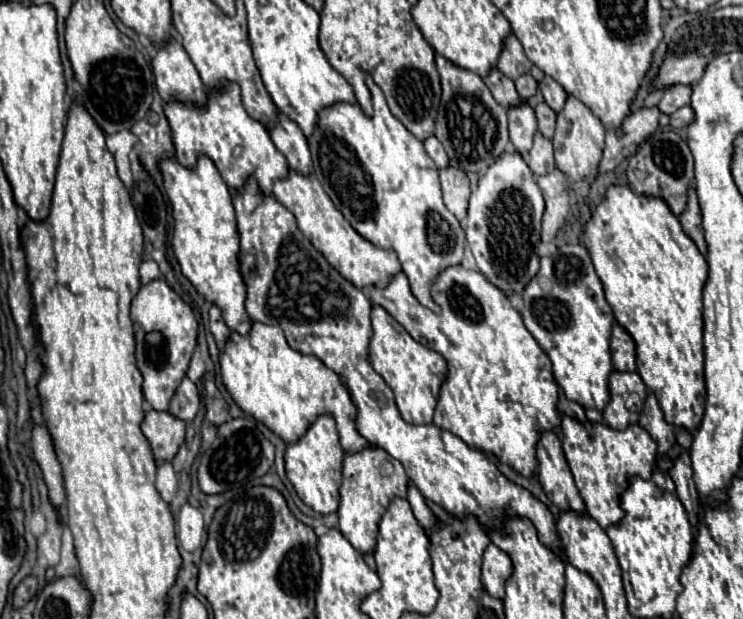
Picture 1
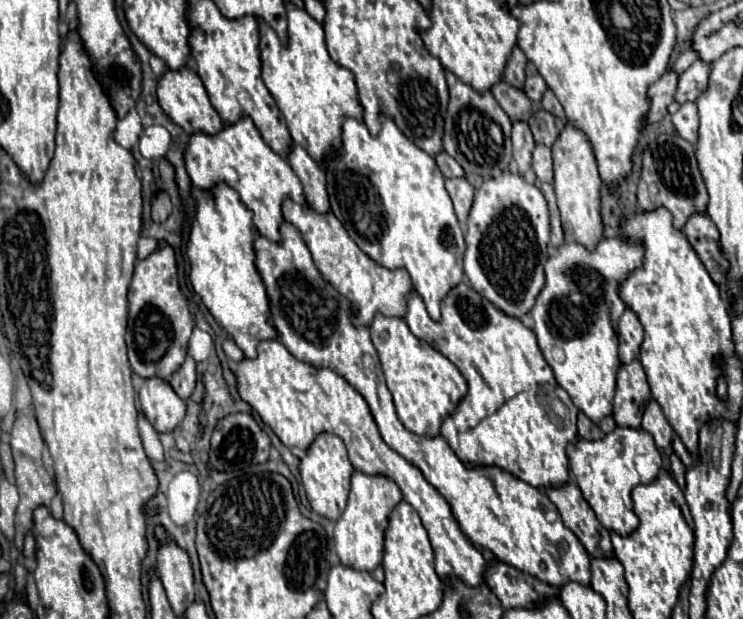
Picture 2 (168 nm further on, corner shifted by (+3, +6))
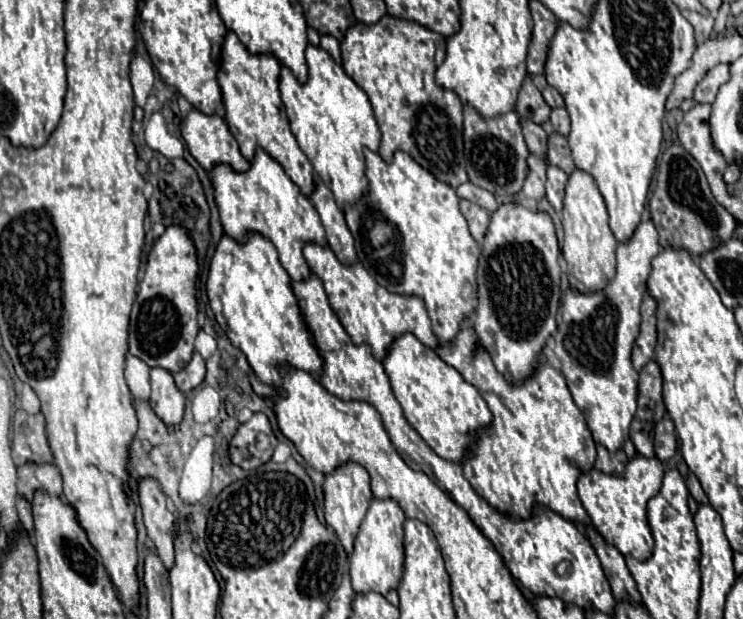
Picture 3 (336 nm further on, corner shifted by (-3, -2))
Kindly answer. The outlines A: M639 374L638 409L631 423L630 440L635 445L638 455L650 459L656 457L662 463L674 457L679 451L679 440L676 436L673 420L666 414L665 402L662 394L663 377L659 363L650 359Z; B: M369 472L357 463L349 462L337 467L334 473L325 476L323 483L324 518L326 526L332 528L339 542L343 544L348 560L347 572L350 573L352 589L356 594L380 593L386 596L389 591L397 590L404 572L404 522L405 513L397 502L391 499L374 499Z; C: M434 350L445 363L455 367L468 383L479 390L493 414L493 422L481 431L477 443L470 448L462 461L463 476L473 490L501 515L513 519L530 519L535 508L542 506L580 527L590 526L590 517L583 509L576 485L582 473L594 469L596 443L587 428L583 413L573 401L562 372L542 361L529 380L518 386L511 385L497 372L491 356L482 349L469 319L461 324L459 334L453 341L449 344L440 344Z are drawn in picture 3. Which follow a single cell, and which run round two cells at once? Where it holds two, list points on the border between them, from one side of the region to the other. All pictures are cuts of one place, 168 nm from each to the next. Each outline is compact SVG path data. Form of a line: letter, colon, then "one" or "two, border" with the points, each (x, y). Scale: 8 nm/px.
A: two, border (666, 415), (653, 429), (653, 450), (656, 456)
B: two, border (373, 497), (356, 532), (350, 558)
C: one

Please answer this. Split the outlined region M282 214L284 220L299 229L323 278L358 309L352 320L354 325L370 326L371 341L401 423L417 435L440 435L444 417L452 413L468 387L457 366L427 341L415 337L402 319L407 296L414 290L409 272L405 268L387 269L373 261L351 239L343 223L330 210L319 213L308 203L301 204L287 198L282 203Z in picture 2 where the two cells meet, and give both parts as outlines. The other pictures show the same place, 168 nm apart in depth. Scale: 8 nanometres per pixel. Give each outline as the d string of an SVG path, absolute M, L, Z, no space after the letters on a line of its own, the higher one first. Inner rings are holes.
M287 198L282 203L282 214L284 220L293 223L299 229L323 278L330 281L331 285L358 309L357 315L352 320L355 326L370 326L377 313L399 318L405 315L407 296L414 290L411 276L405 268L387 269L373 261L351 239L343 223L330 210L319 213L308 203L301 204Z
M377 313L370 323L370 337L401 423L417 435L440 435L444 417L452 413L468 389L457 366L427 341L415 337L402 318Z

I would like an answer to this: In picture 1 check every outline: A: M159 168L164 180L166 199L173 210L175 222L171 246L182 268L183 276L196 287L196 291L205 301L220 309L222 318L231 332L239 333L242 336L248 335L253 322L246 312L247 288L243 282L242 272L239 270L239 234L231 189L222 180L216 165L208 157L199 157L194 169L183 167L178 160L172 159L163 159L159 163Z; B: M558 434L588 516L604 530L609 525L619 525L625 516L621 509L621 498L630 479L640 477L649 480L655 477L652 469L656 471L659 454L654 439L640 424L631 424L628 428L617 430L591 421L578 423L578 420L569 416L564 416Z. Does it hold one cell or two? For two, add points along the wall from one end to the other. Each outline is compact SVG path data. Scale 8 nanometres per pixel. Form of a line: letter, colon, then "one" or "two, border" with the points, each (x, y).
A: one
B: one

